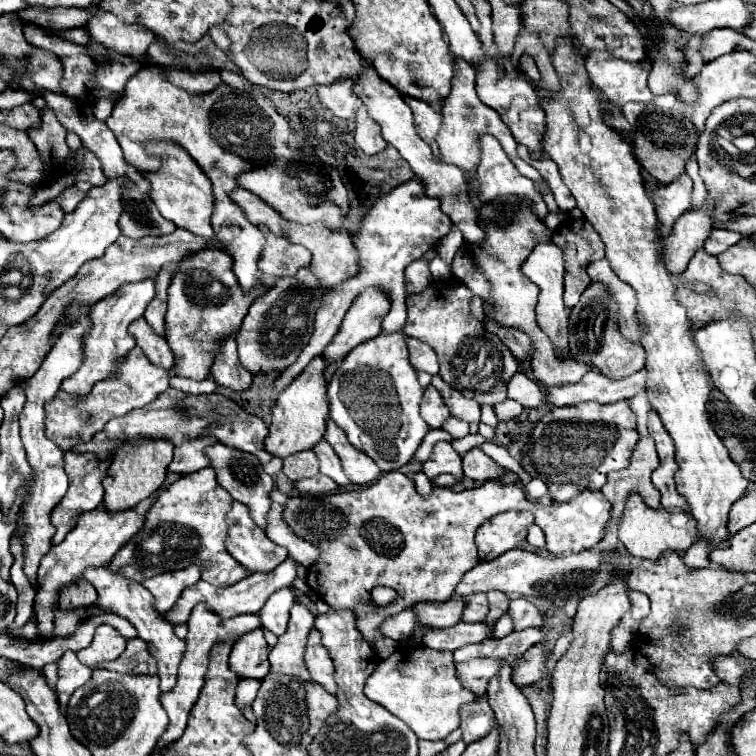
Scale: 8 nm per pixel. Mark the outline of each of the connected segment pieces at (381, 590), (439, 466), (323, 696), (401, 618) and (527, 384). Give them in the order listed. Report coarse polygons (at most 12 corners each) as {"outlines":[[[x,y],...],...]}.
{"outlines":[[[378,586],[372,590],[370,602],[378,608],[396,600],[396,590]],[[438,442],[424,474],[430,480],[448,472],[462,478],[462,460],[450,442]],[[316,682],[306,684],[308,734],[316,736],[338,700]],[[404,610],[382,624],[382,634],[396,642],[412,638],[420,620]],[[518,372],[508,382],[508,398],[524,408],[540,408],[538,382]]]}

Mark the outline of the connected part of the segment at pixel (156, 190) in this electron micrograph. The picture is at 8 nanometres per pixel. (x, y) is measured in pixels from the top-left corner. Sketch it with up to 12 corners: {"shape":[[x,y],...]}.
{"shape":[[172,142],[148,144],[142,172],[160,214],[214,240],[212,182]]}

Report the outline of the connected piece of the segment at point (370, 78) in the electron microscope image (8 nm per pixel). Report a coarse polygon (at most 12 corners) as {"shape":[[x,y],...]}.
{"shape":[[374,70],[354,90],[424,190],[482,246],[486,232],[464,172],[434,158],[412,110]]}

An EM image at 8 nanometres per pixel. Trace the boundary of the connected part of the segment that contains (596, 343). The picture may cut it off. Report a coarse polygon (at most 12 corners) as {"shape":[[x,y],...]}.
{"shape":[[590,282],[570,312],[570,352],[612,380],[644,368],[618,306]]}

